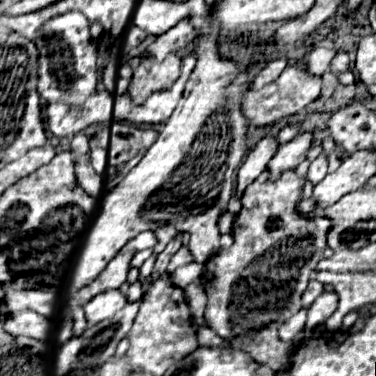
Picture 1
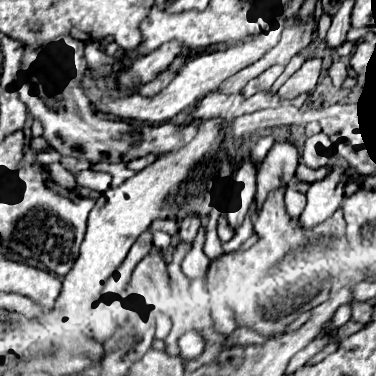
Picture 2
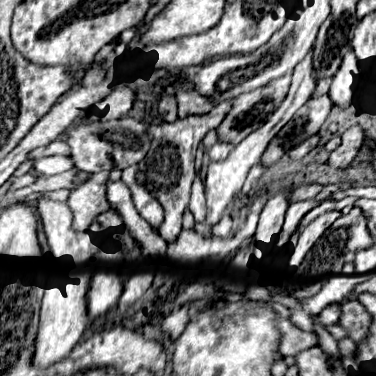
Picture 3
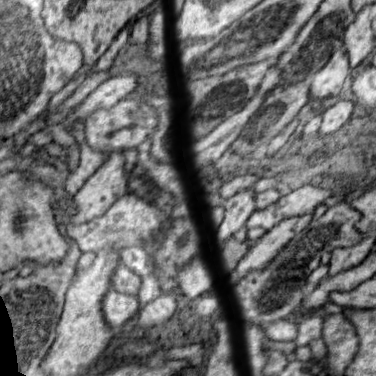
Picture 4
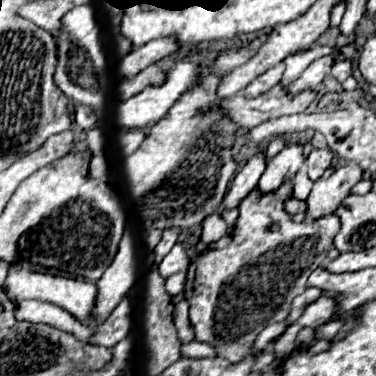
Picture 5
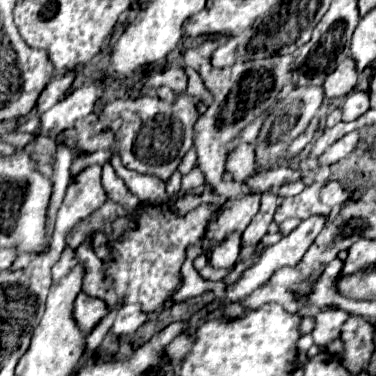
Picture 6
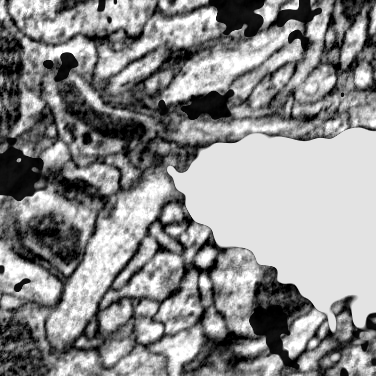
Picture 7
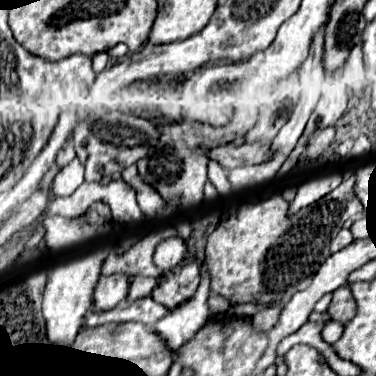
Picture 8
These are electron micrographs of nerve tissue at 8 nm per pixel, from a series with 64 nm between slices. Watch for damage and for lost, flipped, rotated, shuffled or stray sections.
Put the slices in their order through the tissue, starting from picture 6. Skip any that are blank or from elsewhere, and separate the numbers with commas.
6, 4, 3, 8, 7, 2, 5, 1

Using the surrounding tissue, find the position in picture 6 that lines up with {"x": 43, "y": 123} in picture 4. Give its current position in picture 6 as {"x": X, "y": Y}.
{"x": 33, "y": 125}

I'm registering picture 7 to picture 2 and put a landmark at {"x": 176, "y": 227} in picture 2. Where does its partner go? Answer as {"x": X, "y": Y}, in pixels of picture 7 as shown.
{"x": 186, "y": 223}

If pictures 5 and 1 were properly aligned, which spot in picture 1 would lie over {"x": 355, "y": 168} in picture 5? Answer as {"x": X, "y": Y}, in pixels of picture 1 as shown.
{"x": 359, "y": 164}

